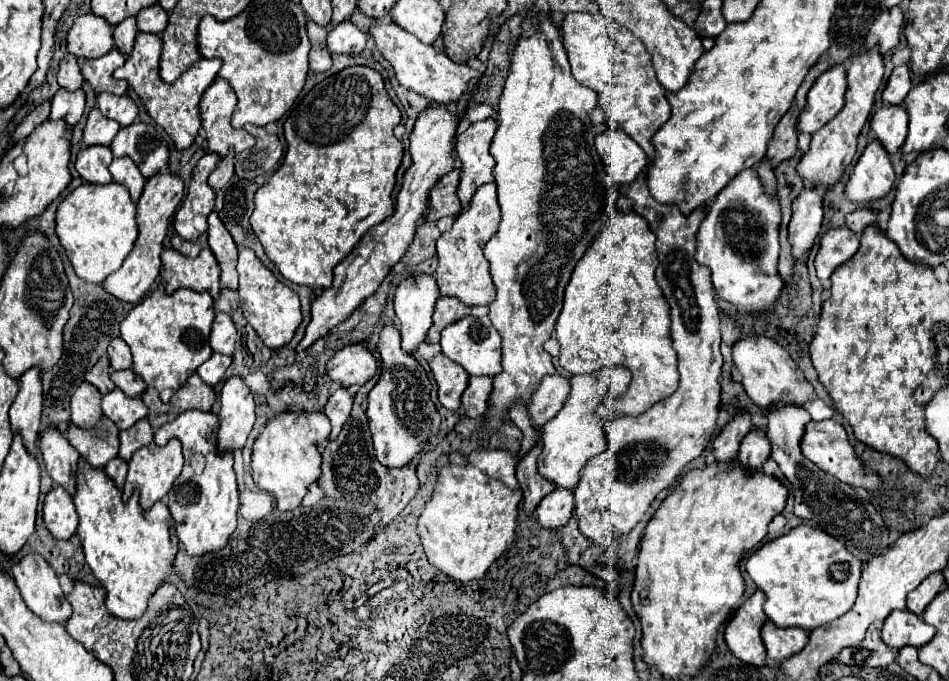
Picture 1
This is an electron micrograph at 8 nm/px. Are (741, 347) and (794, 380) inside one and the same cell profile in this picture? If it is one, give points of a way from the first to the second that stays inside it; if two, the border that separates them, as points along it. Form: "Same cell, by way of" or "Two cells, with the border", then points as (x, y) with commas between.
Same cell, by way of (780, 378)

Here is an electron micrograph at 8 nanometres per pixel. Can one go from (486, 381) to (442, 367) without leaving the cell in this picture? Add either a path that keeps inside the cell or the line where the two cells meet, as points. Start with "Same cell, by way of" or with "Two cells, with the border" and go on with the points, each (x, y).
Two cells, with the border (461, 412), (462, 395), (463, 392), (465, 392), (465, 390), (467, 389), (470, 377)

